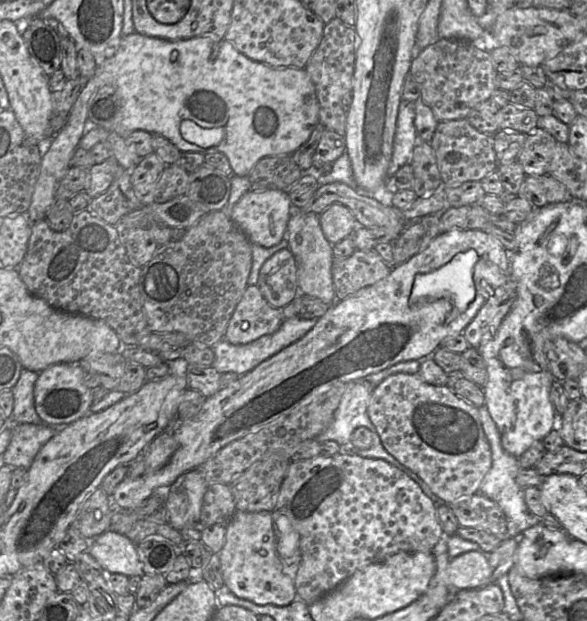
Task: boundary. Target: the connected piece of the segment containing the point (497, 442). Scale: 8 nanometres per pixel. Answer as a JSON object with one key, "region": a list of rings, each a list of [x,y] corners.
{"region":[[[486,405],[479,408],[479,417],[492,452],[492,465],[481,482],[479,493],[499,505],[507,520],[509,537],[519,538],[526,529],[541,523],[541,519],[529,510],[524,500],[524,488],[516,482],[516,476],[521,469],[519,458],[511,455],[502,447],[500,432]]]}

